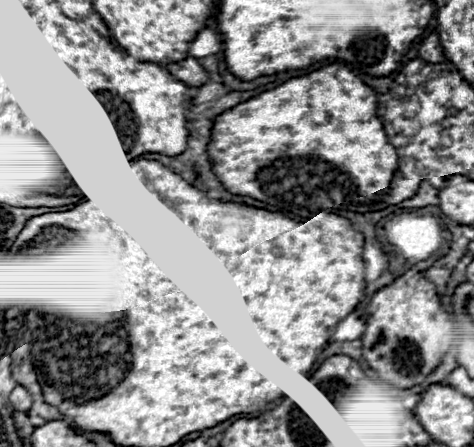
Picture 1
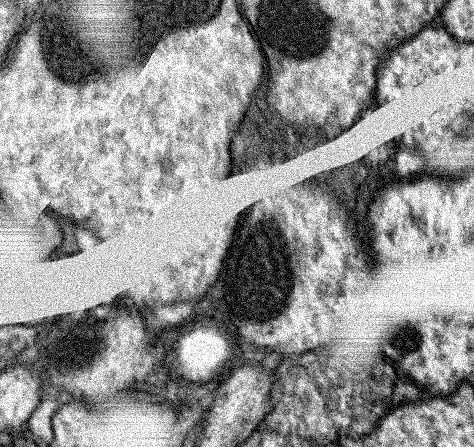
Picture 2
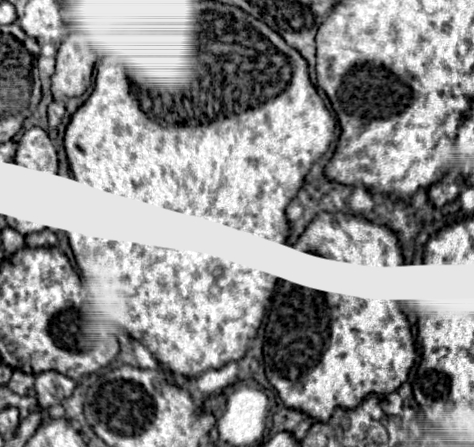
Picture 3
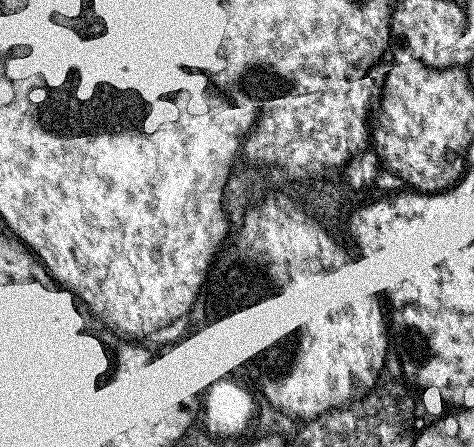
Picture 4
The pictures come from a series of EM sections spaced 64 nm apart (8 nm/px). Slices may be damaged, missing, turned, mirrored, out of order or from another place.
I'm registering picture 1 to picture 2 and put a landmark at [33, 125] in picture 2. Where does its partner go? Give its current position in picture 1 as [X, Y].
[178, 385]

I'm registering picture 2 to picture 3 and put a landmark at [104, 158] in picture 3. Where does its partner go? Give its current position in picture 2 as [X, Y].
[14, 129]

